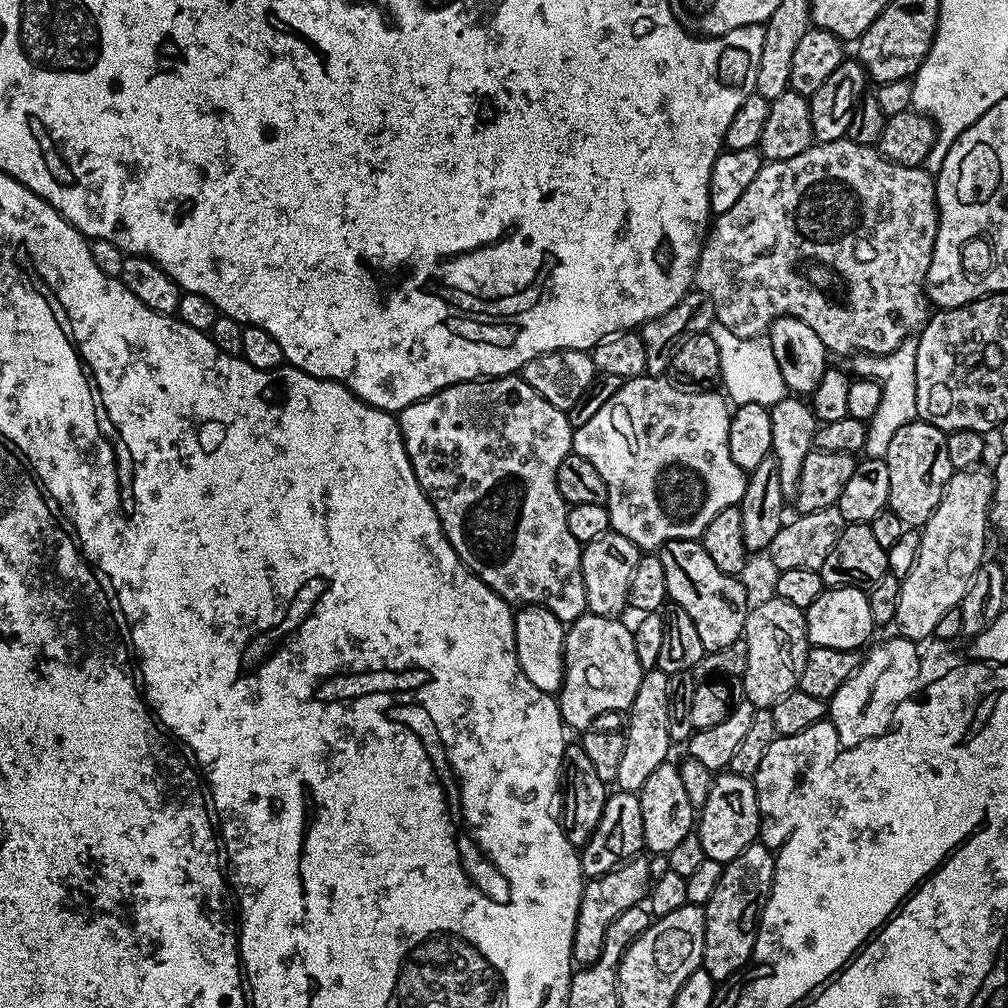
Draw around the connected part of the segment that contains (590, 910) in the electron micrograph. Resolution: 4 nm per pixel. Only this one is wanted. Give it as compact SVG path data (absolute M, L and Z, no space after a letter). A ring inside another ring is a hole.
M641 854L632 856L625 864L620 864L601 876L594 876L584 881L582 898L578 902L578 922L574 926L574 946L572 958L577 965L593 964L602 954L602 942L606 938L606 930L630 906L644 904L649 895L653 880L650 878L650 862L648 856Z

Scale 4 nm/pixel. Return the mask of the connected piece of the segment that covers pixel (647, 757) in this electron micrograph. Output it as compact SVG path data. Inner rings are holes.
M649 668L644 673L642 682L638 682L638 694L634 694L632 707L626 713L628 728L624 732L624 749L622 763L618 766L614 784L619 791L639 793L641 786L658 770L660 764L669 759L668 747L673 747L670 738L670 718L668 717L668 689L669 673L661 668Z

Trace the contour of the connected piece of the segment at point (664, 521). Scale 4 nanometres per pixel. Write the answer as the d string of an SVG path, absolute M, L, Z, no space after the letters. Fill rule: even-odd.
M647 374L635 376L633 380L623 381L618 394L614 394L614 398L610 398L610 402L606 402L606 406L602 406L602 410L598 410L598 414L594 414L594 418L590 418L590 422L586 422L586 426L577 428L572 433L572 451L582 458L586 458L586 462L594 465L598 474L602 474L602 482L606 482L608 513L612 523L611 531L630 538L630 542L634 542L641 550L658 550L671 540L699 540L700 535L706 530L706 526L710 526L714 514L726 510L726 506L739 505L742 494L748 485L746 473L738 466L738 462L734 462L734 458L730 458L728 439L730 438L732 417L729 401L719 391L716 393L716 390L684 388L675 388L664 376L649 376Z

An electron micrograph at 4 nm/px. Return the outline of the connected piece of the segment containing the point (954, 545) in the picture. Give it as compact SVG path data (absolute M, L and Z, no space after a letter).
M984 466L975 468L961 468L953 471L952 477L946 482L946 490L928 521L920 532L920 549L918 558L910 570L900 581L900 597L896 603L896 618L894 621L899 635L907 640L923 642L927 636L931 637L936 631L938 622L942 622L942 614L949 612L951 608L959 608L960 601L964 599L966 590L972 582L972 576L978 570L978 566L984 563L984 539L990 533L990 521L988 509L992 507L992 485L994 476Z

